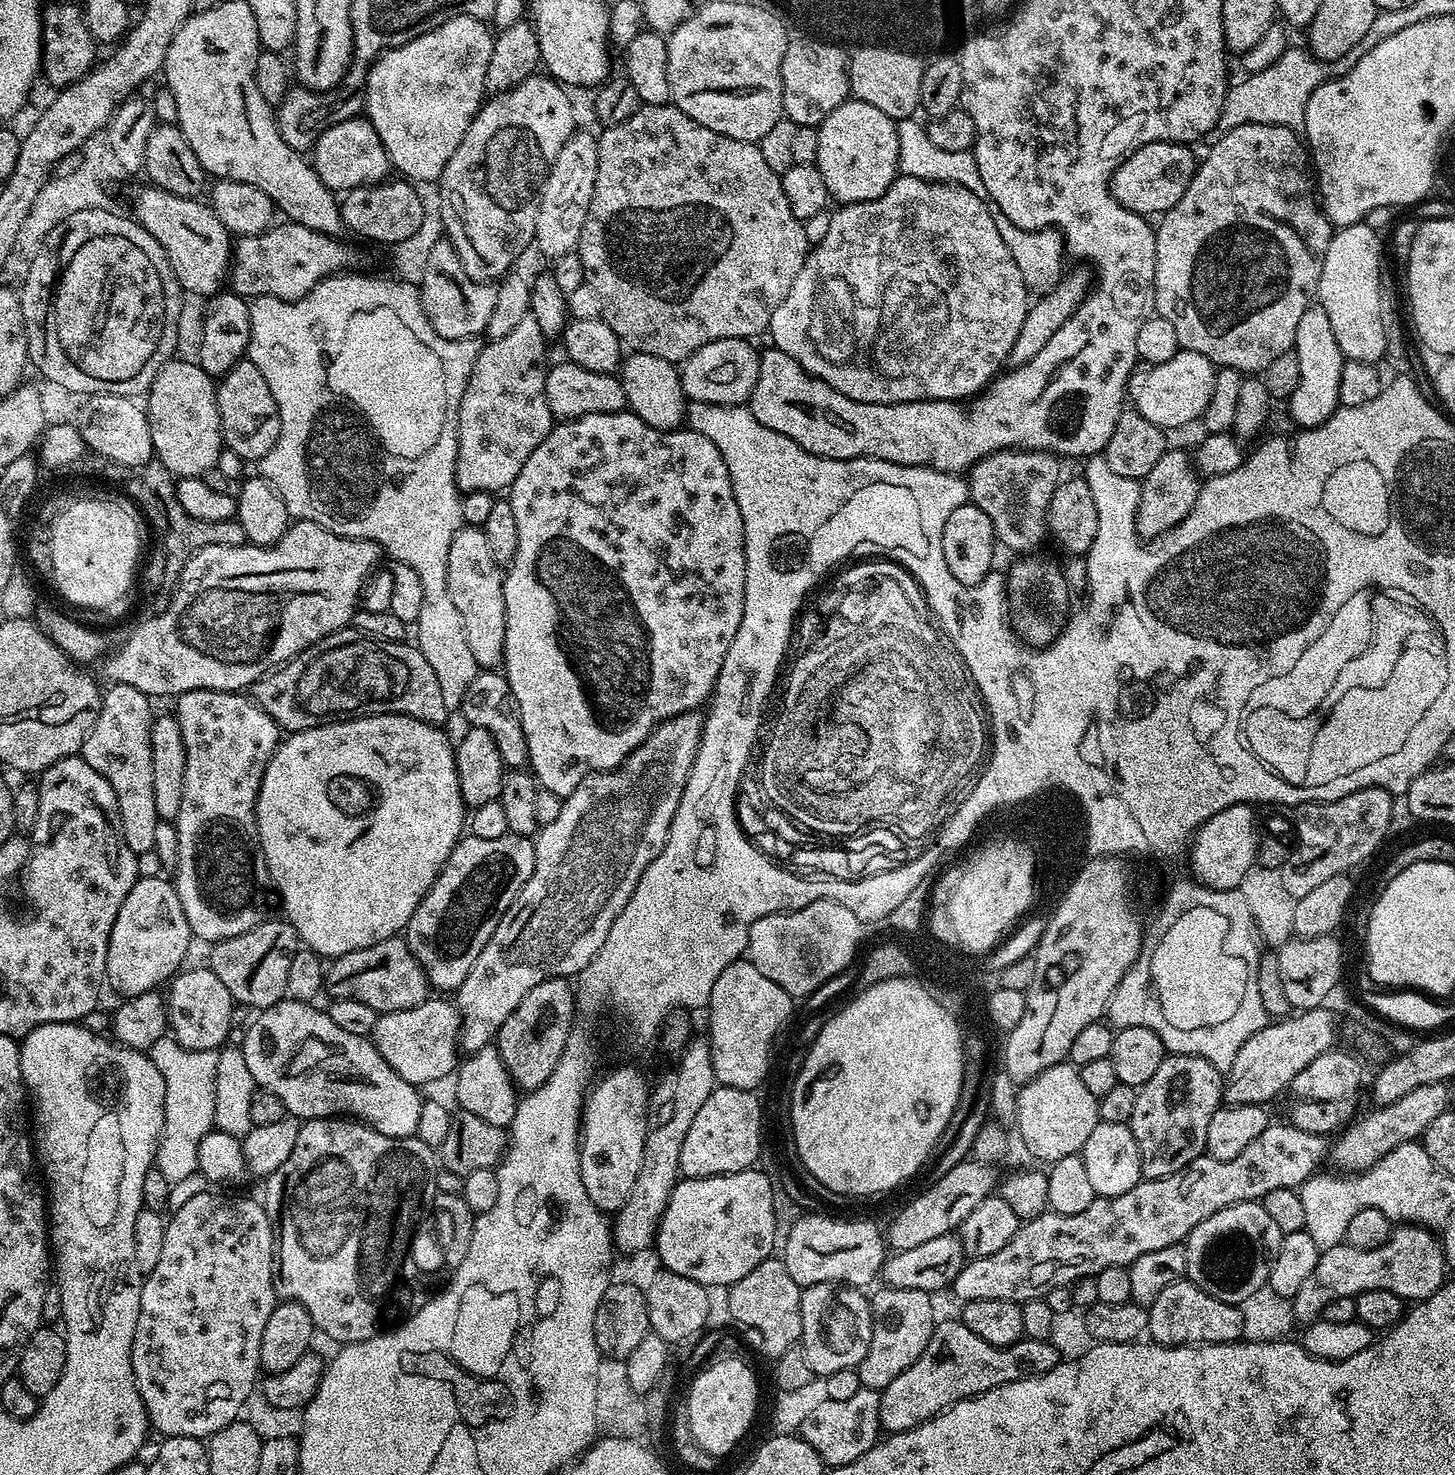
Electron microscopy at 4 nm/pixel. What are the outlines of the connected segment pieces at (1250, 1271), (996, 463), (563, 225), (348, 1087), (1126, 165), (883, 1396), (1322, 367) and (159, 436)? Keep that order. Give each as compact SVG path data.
M1247 1200L1218 1214L1210 1214L1206 1222L1198 1222L1184 1244L1187 1279L1206 1290L1214 1298L1240 1306L1244 1299L1268 1283L1274 1258L1278 1254L1280 1232L1263 1203Z
M1004 448L1000 452L995 452L990 454L986 458L982 458L978 463L973 466L973 468L967 473L966 479L968 479L968 492L970 495L971 503L977 504L977 506L982 510L982 514L986 514L986 518L990 518L990 522L994 526L996 531L997 541L1001 545L1004 544L1008 548L1013 548L1014 551L1020 552L1016 554L1032 554L1036 547L1043 542L1044 536L1046 540L1046 533L1048 532L1048 507L1050 502L1054 498L1054 490L1060 485L1062 479L1062 473L1060 473L1061 461L1057 457L1053 456L1051 452L1034 452L1031 450L1021 450L1019 448Z
M583 130L577 131L558 150L558 158L553 162L544 187L539 194L540 209L536 223L535 247L549 258L555 258L573 251L580 243L582 226L588 217L590 202L594 194L594 178L598 174L597 137Z
M285 998L257 1015L260 1017L249 1026L248 1033L244 1036L244 1044L242 1043L247 1069L253 1075L254 1084L270 1090L270 1094L278 1094L288 1115L301 1121L351 1118L367 1124L376 1132L399 1140L415 1137L422 1103L421 1089L406 1082L406 1078L398 1078L386 1058L378 1054L376 1045L369 1037L341 1030L334 1022L330 1022L323 1007L315 1008L316 1006L312 1002Z
M1154 140L1144 144L1138 150L1131 152L1124 161L1112 171L1112 196L1123 208L1132 212L1139 212L1141 216L1151 217L1151 212L1163 214L1171 210L1174 205L1186 194L1192 181L1192 175L1198 167L1197 157L1192 157L1192 152L1184 142L1169 142L1167 140Z
M941 1319L918 1362L902 1370L902 1374L898 1374L898 1378L894 1378L894 1382L880 1392L880 1427L888 1434L916 1428L960 1400L981 1396L991 1388L1015 1380L1046 1374L1054 1370L1061 1359L1060 1352L1051 1340L1025 1338L1011 1348L999 1348L990 1346L990 1342L982 1342L974 1330L965 1326L963 1319Z
M1319 302L1309 304L1306 314L1302 314L1302 319L1298 321L1294 350L1298 354L1302 378L1298 378L1298 390L1294 390L1294 394L1288 397L1286 407L1293 422L1297 424L1295 427L1307 430L1325 424L1336 413L1340 404L1338 382L1342 382L1342 366L1345 361L1342 350L1334 339L1330 318Z
M173 358L158 370L152 387L146 393L146 411L148 425L150 426L150 438L152 439L152 451L155 459L160 460L170 470L173 477L186 476L203 477L206 470L216 467L222 447L222 433L220 430L220 411L216 401L217 385L213 377L207 376L199 363Z

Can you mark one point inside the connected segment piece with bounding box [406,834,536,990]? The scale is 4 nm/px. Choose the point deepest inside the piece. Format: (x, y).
(451, 926)

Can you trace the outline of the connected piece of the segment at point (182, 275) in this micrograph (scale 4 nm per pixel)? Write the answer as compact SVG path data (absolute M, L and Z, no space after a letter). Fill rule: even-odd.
M147 186L136 198L134 219L166 250L166 258L181 289L192 296L211 298L225 287L232 267L233 237L218 222L214 210L199 199L187 200L155 186Z

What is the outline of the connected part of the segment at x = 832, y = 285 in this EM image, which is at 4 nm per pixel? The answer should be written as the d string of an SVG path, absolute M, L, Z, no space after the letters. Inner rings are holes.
M903 174L897 175L886 194L870 202L837 207L832 212L826 238L822 238L822 242L818 242L809 251L798 278L794 278L794 286L790 286L790 294L786 294L782 306L774 310L770 331L774 334L776 347L790 354L790 358L798 361L811 376L817 376L834 390L846 394L846 398L858 402L905 404L915 400L963 401L965 398L975 397L997 379L998 373L1005 367L1014 346L1014 338L1018 338L1018 330L1022 330L1022 322L1026 322L1030 307L1030 293L1022 278L1022 270L1018 270L1018 262L1014 262L1006 242L1002 242L1002 237L994 226L992 213L993 209L968 188L919 180Z

